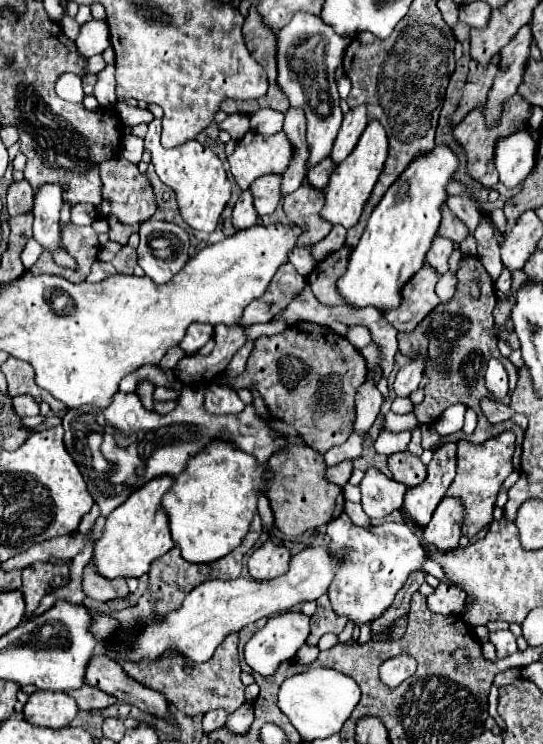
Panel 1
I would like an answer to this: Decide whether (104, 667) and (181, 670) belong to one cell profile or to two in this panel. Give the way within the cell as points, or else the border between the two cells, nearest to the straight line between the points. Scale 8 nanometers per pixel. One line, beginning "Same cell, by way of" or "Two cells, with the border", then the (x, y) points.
Two cells, with the border (117, 658), (117, 663), (121, 665), (123, 671), (129, 677), (142, 683), (145, 687), (149, 687), (149, 689), (162, 693), (171, 709)

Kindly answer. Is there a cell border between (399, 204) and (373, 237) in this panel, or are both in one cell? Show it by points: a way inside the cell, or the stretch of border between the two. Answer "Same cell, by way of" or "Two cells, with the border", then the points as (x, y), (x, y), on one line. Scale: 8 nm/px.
Same cell, by way of (387, 224)

